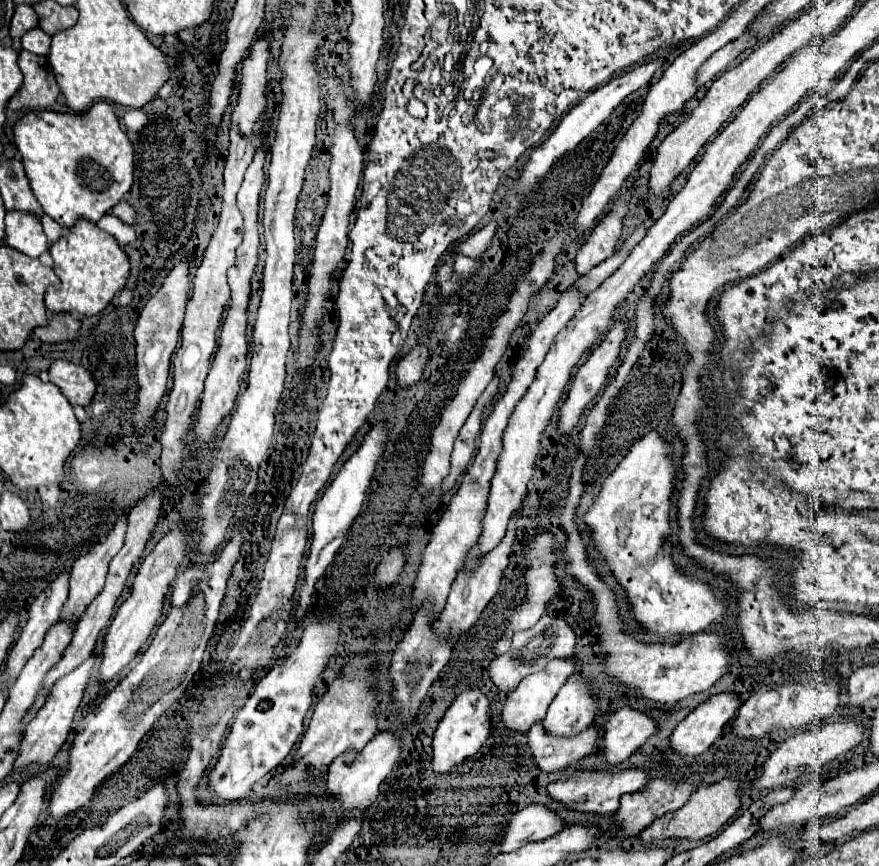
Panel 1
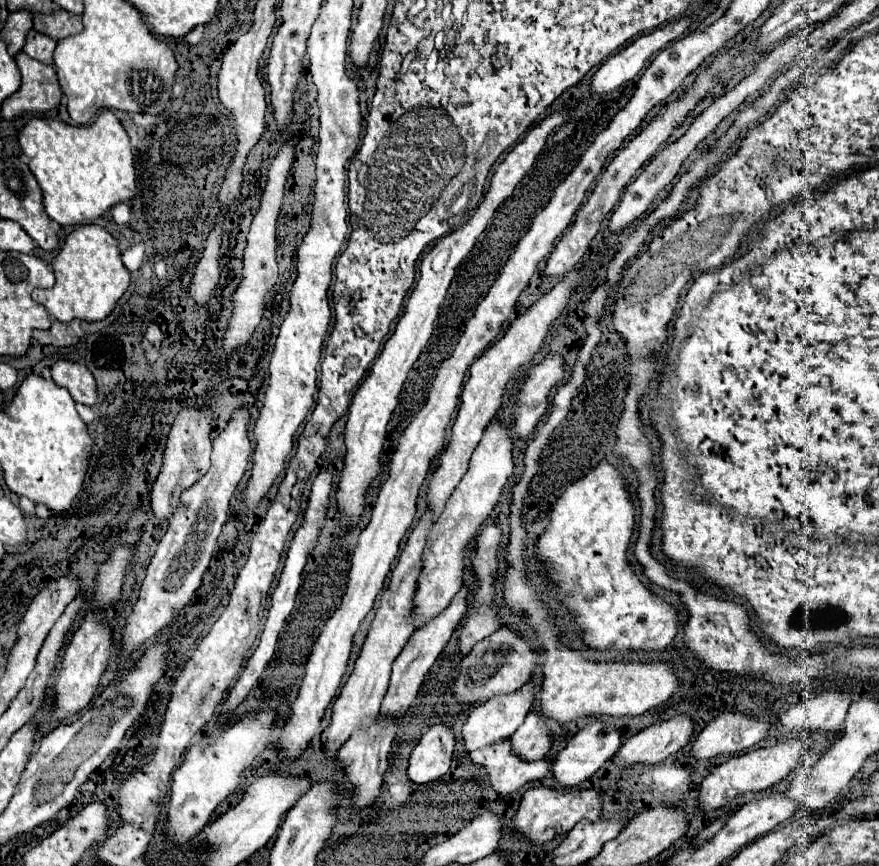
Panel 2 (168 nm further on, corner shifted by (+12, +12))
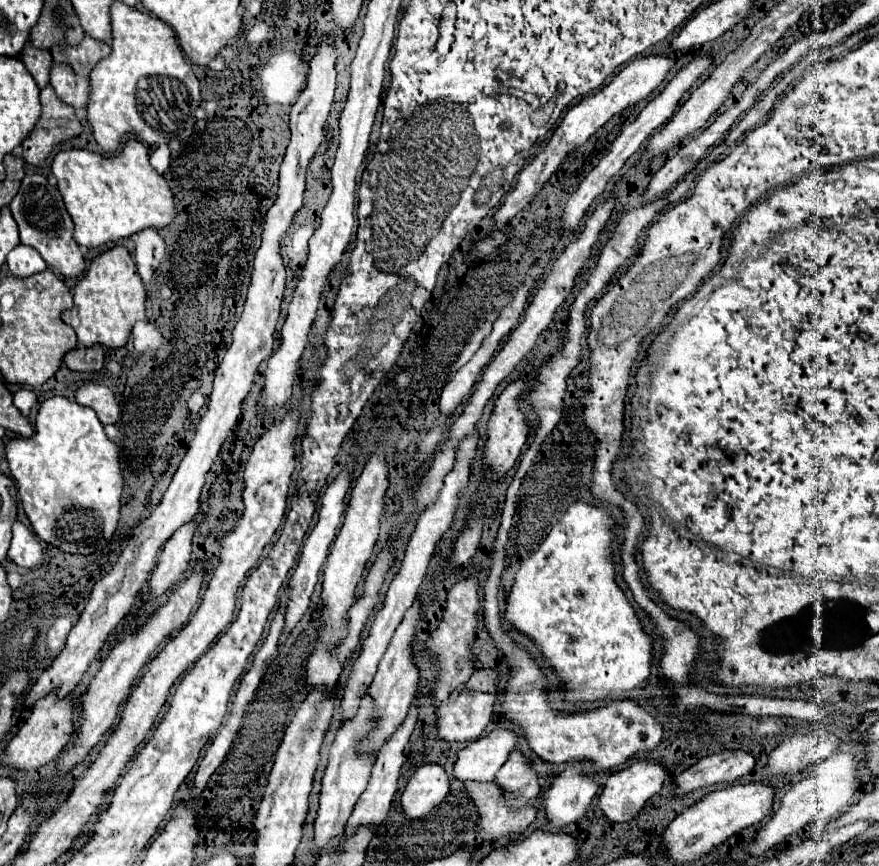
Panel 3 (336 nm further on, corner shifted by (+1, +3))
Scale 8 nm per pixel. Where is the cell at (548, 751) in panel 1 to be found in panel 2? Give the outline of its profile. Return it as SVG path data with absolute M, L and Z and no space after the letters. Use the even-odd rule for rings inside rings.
M510 740L474 750L470 754L470 760L472 764L486 768L488 782L502 802L508 802L514 792L518 792L526 784L544 778L552 768L552 762L548 758L538 762L526 762L516 758L510 750Z

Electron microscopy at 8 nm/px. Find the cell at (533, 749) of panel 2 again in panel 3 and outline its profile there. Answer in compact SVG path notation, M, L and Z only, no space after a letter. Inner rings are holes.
M511 751L509 761L497 771L495 781L509 793L515 805L523 805L527 799L537 797L541 791L539 775L533 763L521 751Z

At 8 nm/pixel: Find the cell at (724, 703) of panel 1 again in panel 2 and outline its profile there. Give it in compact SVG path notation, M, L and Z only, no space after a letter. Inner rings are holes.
M676 716L662 724L654 724L630 740L622 742L622 748L612 756L612 762L624 770L636 764L656 766L670 754L678 752L692 738L692 720L688 716Z

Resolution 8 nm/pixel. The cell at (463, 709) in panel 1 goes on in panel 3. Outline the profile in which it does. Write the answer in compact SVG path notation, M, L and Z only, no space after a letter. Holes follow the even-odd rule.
M427 763L415 771L409 779L401 805L409 819L423 819L433 807L437 807L451 791L449 775L441 763Z

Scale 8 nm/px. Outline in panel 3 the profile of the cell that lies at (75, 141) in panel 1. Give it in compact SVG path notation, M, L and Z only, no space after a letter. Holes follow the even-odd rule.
M127 141L113 159L87 149L63 149L53 157L51 173L57 177L59 193L75 225L73 237L79 245L99 247L147 227L161 229L173 221L173 193L151 167L149 149L141 141Z

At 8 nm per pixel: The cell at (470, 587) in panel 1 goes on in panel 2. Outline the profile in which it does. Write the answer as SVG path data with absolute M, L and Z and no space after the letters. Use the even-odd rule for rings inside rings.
M460 588L460 592L450 602L450 606L440 616L436 616L432 622L428 622L420 632L416 632L416 636L410 638L410 642L404 646L400 656L394 660L390 688L388 688L388 694L382 700L382 710L380 710L382 716L392 716L392 718L398 718L398 720L402 720L406 716L408 708L412 706L412 702L414 702L414 698L416 698L416 694L418 694L418 690L424 682L424 676L428 674L428 670L432 668L432 664L436 662L440 652L444 650L446 642L450 640L456 624L462 620L462 616L468 610L466 594L468 594L468 588Z

